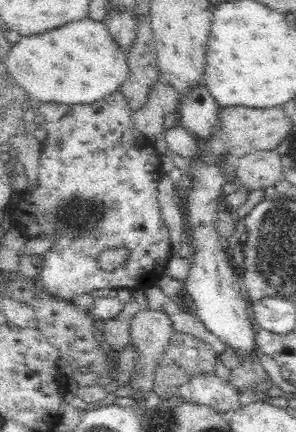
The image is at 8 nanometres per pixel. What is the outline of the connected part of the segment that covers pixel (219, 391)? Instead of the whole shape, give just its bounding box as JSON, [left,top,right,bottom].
[178,374,240,411]

